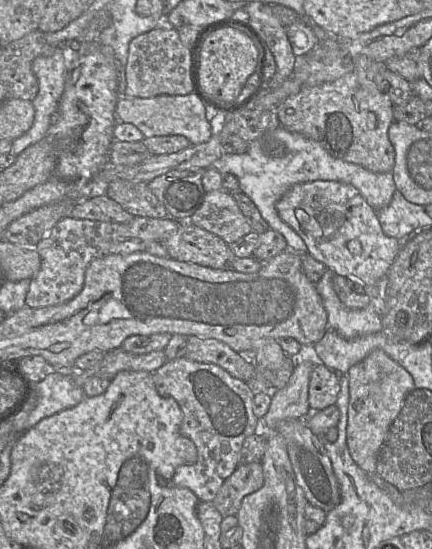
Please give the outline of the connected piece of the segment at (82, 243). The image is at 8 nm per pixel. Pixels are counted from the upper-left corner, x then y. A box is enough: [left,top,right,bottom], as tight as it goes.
[26,216,180,308]

